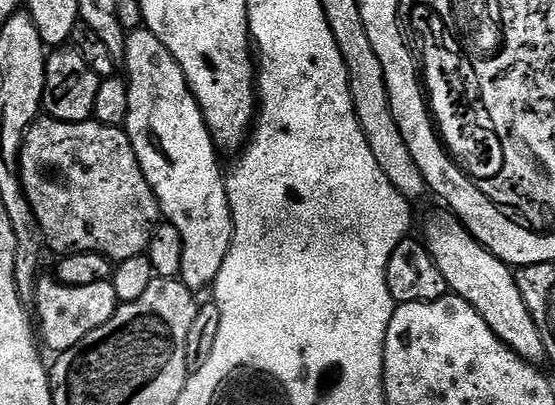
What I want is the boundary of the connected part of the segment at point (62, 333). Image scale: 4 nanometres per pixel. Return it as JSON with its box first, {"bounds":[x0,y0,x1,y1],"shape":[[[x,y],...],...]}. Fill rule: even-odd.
{"bounds":[32,275,119,355],"shape":[[[54,275],[39,276],[32,309],[35,309],[33,312],[36,314],[37,328],[40,330],[41,344],[47,350],[50,348],[51,354],[54,355],[76,347],[76,343],[88,339],[88,335],[92,335],[96,327],[104,327],[104,323],[112,319],[119,304],[116,287],[110,281],[91,283],[88,287],[72,287],[65,285]],[[36,312],[38,312],[38,317]]]}

